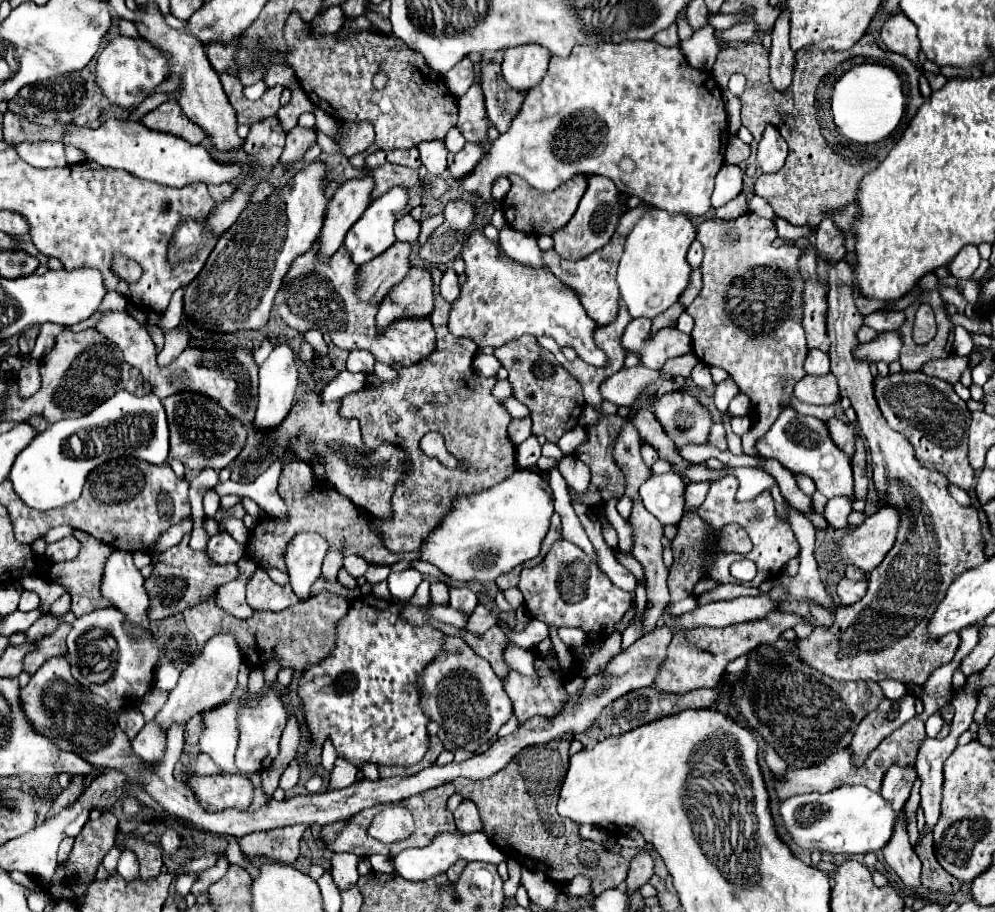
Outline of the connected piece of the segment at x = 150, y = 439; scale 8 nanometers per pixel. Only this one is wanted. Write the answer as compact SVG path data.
M121 390L83 418L49 424L43 434L37 434L35 440L19 452L9 472L9 480L13 484L13 492L21 502L25 502L25 506L35 510L61 508L79 498L85 478L95 466L119 456L143 458L151 464L167 462L167 416L161 400L153 392L139 398Z

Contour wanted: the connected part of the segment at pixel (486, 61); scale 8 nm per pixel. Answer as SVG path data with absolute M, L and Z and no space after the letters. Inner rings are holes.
M485 52L481 62L481 86L485 94L485 106L491 124L503 132L511 128L513 116L517 116L517 108L521 108L525 100L525 92L517 92L501 80L501 60L503 52Z

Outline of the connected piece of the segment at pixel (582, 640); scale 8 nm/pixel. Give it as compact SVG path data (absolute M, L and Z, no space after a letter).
M559 628L558 634L569 648L576 649L587 643L585 633L579 628Z

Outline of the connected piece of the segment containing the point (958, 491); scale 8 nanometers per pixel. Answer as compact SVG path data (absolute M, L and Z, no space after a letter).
M949 484L947 490L949 490L949 494L951 494L961 506L971 506L971 498L969 498L969 494L967 494L963 488L957 488L955 484Z

